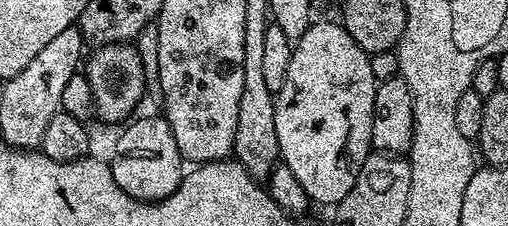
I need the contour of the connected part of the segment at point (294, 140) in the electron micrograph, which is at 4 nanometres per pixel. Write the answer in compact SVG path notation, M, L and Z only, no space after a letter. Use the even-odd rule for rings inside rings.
M313 21L310 29L301 38L295 39L285 83L275 93L274 129L278 131L278 148L283 165L294 172L298 184L306 188L306 196L313 203L335 207L346 192L354 188L354 180L358 180L358 172L372 150L370 120L377 85L374 72L370 72L370 55L344 31L339 21Z

